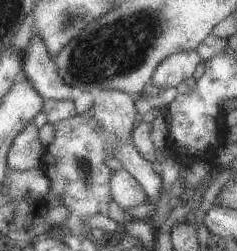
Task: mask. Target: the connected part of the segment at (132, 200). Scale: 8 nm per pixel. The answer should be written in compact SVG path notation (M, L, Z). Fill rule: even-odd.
M110 170L108 176L108 196L110 200L120 208L134 208L138 204L146 204L148 198L146 194L140 190L140 186L132 180L132 176L126 170Z

